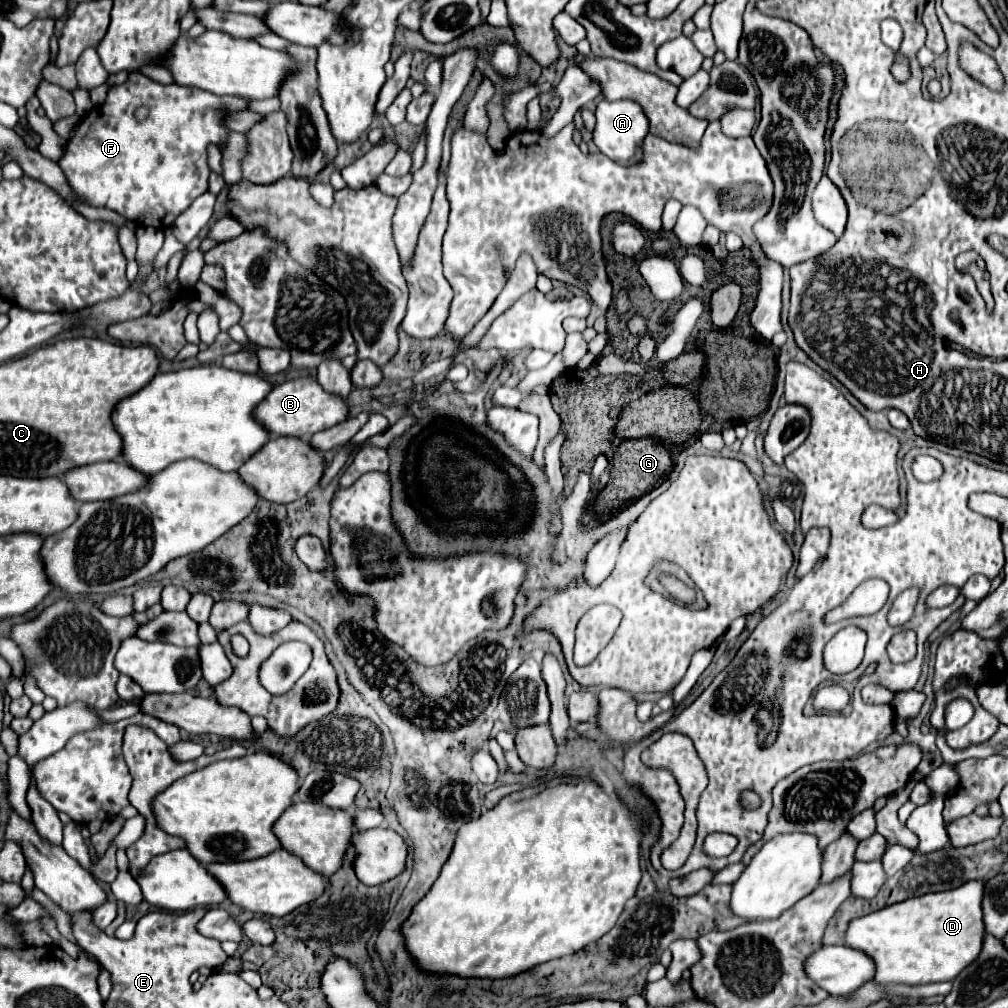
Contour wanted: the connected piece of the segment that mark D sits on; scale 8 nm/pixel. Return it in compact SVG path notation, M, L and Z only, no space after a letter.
M973 880L953 890L891 904L869 916L851 920L845 932L845 944L873 958L873 978L879 984L929 984L953 980L981 952L985 934L981 896L983 882Z

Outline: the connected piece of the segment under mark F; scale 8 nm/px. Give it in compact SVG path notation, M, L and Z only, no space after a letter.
M131 72L127 82L113 86L105 104L93 108L79 124L75 136L67 142L65 156L59 160L73 192L87 204L111 208L125 218L153 228L169 228L173 220L185 212L193 200L207 192L207 180L211 168L207 164L207 146L215 144L223 148L227 144L229 128L225 128L225 116L229 112L241 112L249 108L247 98L239 96L213 96L199 88L185 88L177 84L159 84L139 72Z

